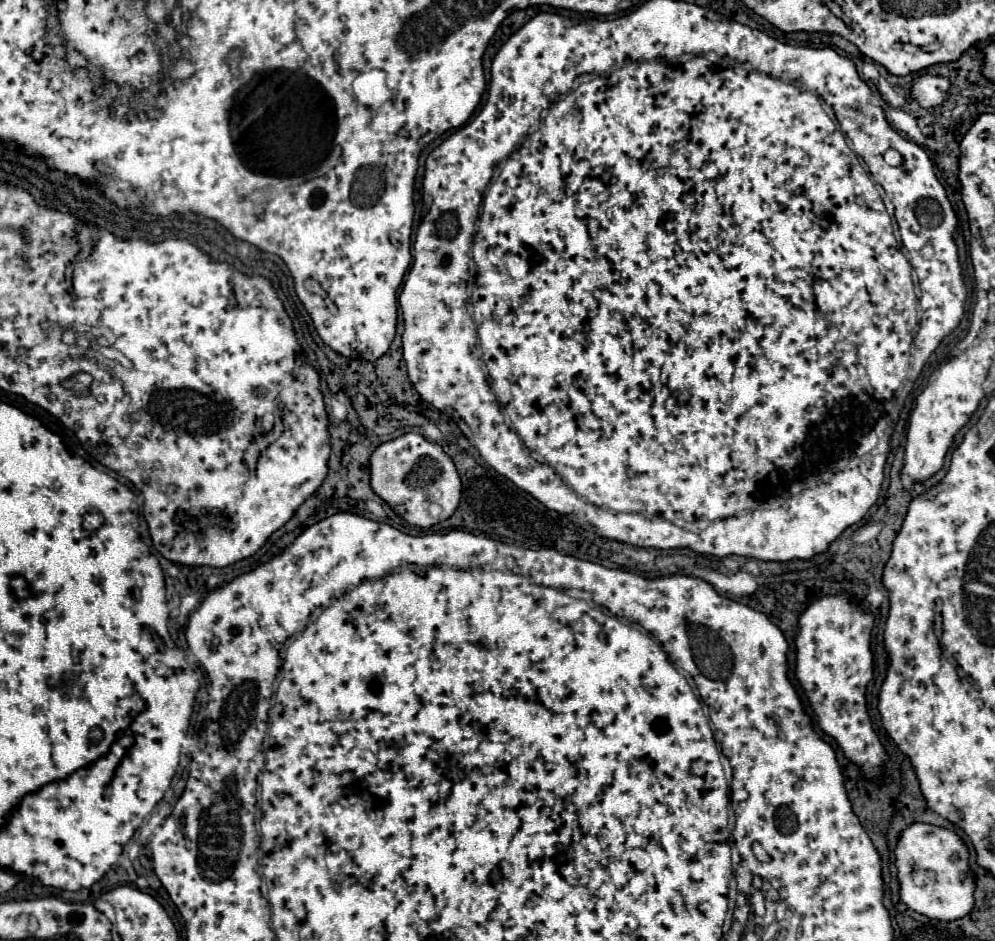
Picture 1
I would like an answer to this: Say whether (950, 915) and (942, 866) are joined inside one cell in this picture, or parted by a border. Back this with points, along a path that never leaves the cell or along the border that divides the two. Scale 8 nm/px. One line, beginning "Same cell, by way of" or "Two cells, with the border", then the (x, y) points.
Same cell, by way of (952, 898)

